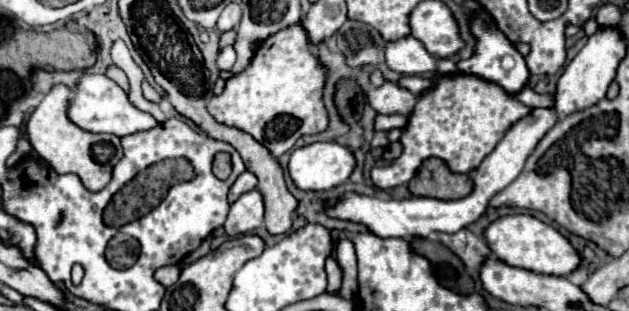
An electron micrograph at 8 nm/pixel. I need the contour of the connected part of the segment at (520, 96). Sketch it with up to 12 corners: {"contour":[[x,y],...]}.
{"contour":[[523,87],[513,99],[527,107],[551,107],[551,95]]}

